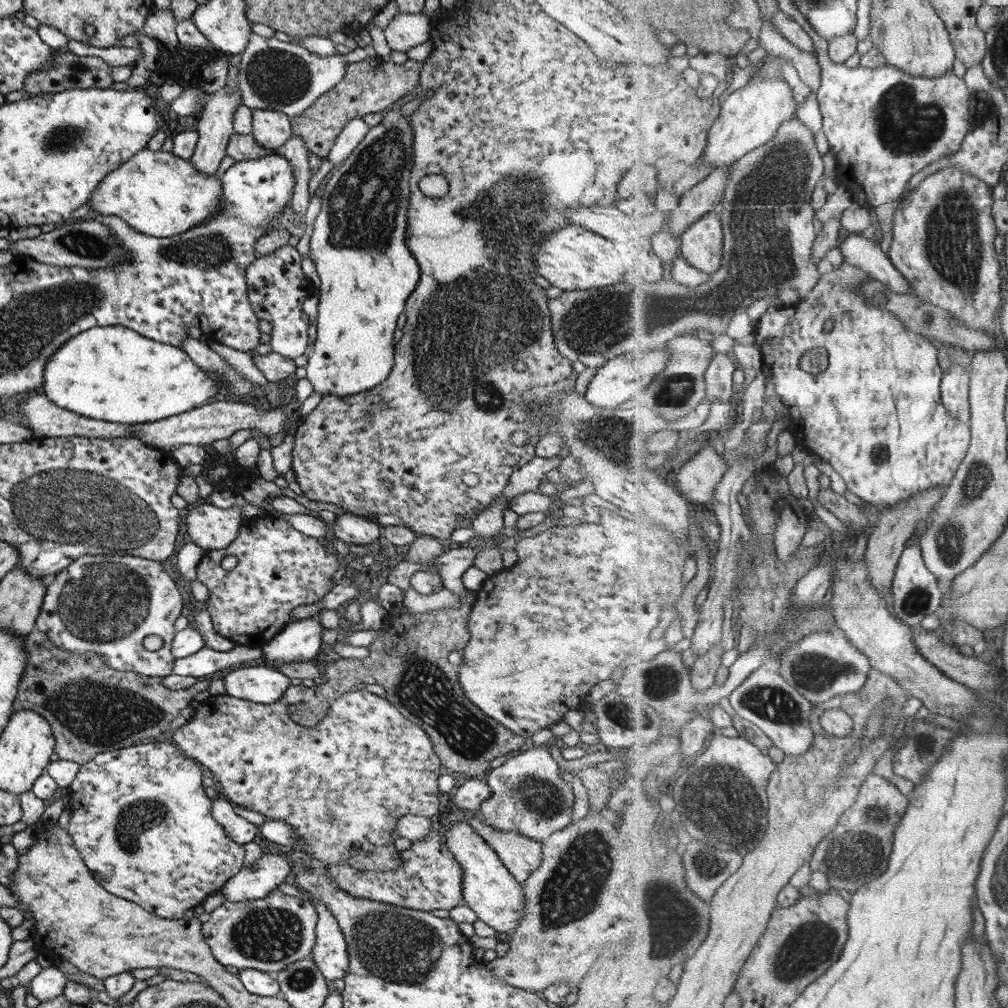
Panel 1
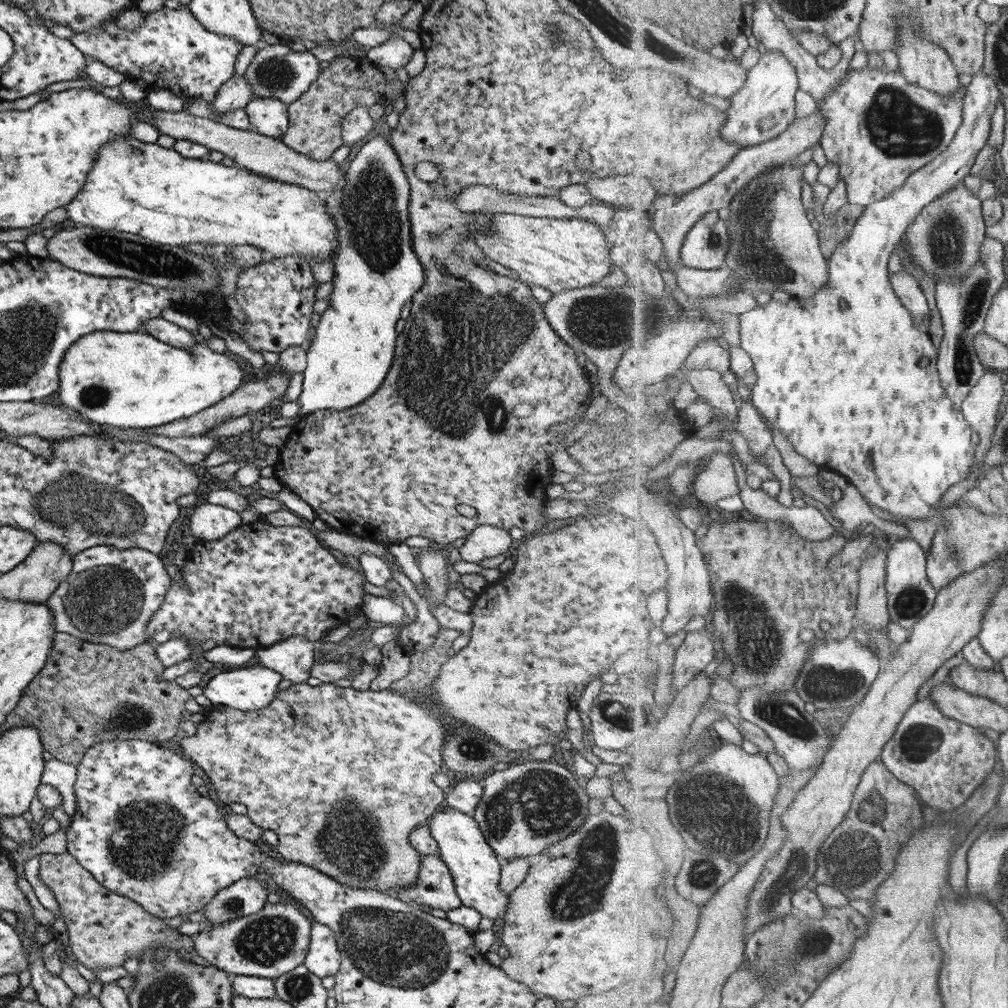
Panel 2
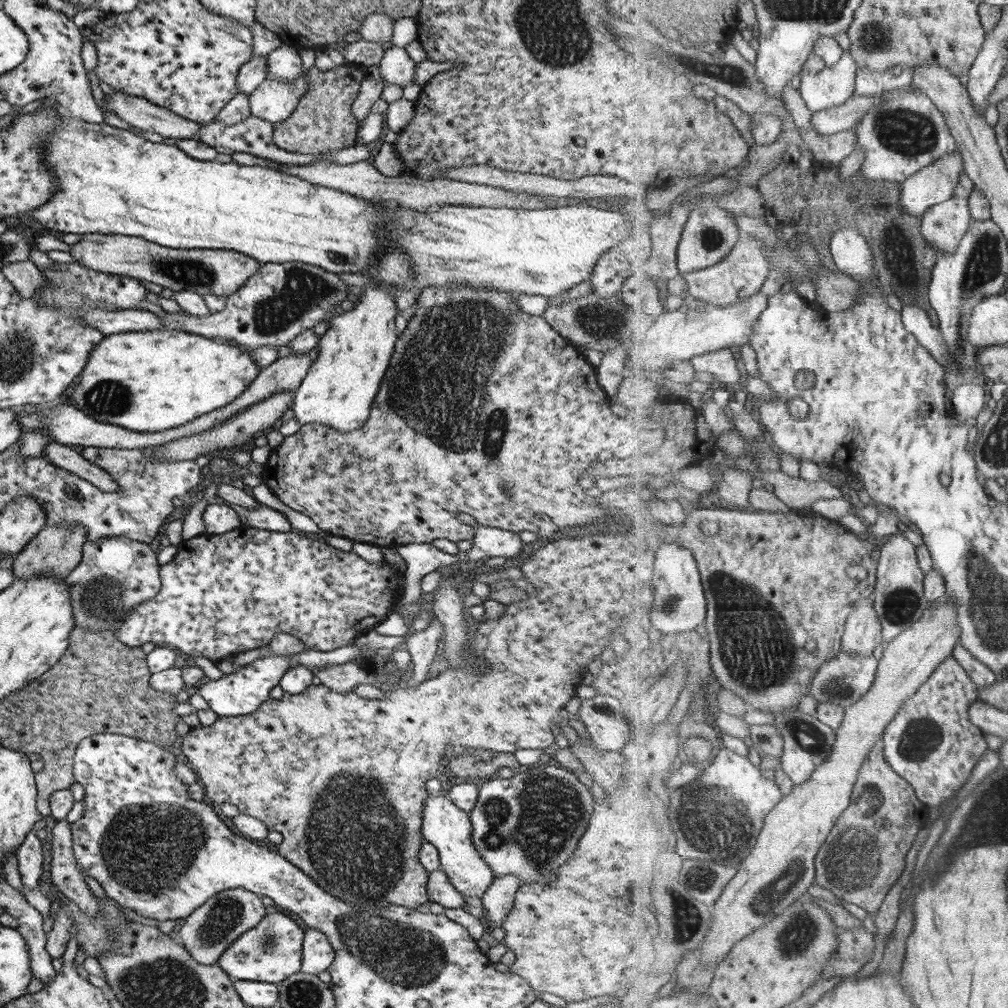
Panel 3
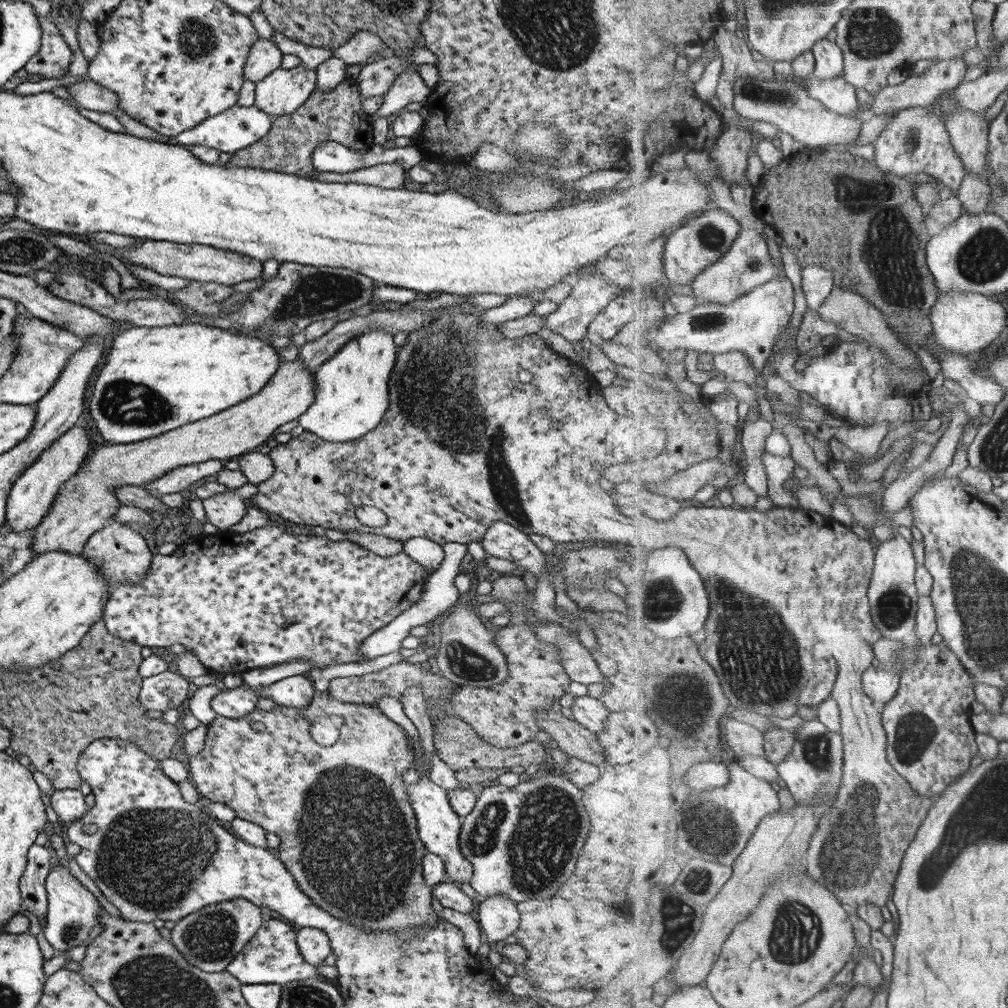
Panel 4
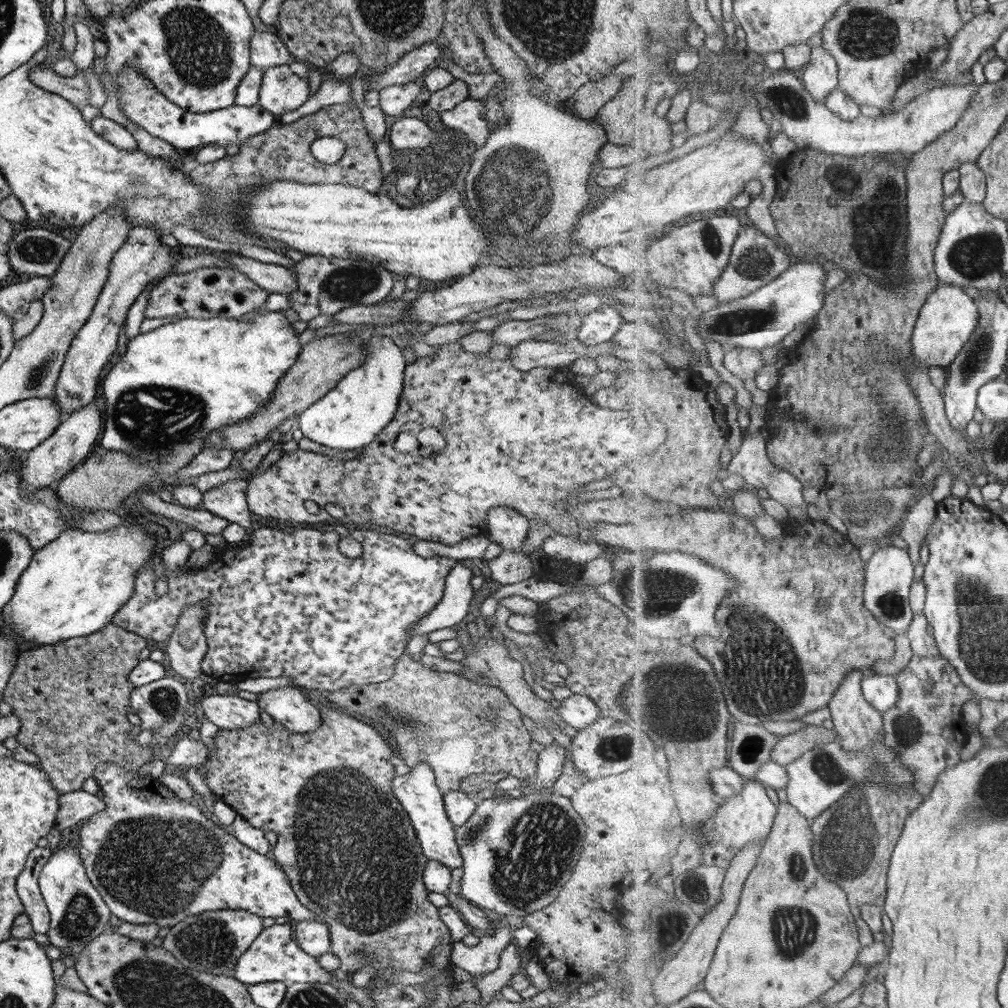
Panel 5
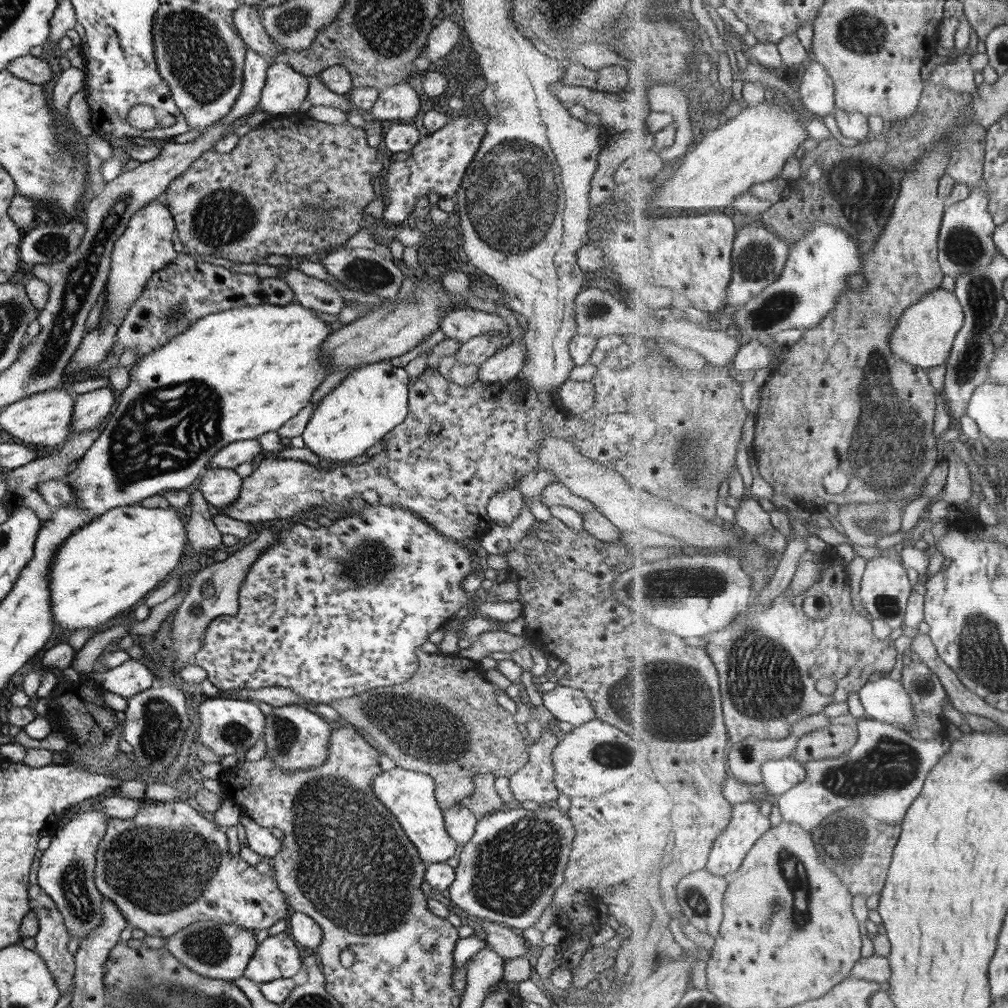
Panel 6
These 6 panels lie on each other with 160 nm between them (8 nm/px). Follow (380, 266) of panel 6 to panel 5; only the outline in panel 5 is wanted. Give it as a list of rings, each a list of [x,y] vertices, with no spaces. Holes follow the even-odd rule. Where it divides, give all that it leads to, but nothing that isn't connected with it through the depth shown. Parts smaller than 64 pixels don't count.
[[[307,255],[290,268],[295,275],[297,292],[289,294],[289,309],[295,312],[298,320],[307,322],[321,314],[334,315],[349,306],[368,306],[383,302],[393,286],[392,274],[366,261],[341,259],[337,257],[317,257]]]

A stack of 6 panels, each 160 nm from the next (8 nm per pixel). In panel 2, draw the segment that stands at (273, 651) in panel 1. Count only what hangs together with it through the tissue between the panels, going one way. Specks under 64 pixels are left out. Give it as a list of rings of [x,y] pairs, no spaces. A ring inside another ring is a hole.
[[[295,635],[260,649],[254,649],[261,666],[280,674],[283,680],[305,683],[309,669],[316,662],[316,644],[307,637]]]

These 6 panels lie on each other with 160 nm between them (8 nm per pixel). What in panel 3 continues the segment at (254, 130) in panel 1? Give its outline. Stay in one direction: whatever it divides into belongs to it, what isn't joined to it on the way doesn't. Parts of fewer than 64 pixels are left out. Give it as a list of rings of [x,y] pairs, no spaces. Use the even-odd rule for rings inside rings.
[[[302,48],[299,55],[302,74],[295,80],[267,78],[248,94],[251,116],[273,124],[285,120],[293,112],[297,101],[307,90],[306,74],[315,58],[311,48]]]

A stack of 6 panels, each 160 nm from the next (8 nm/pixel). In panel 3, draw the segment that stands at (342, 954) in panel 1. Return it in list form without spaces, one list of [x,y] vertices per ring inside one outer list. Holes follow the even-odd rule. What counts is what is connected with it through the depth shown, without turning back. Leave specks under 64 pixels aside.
[[[306,929],[302,940],[300,971],[316,975],[323,972],[335,958],[326,936],[318,930]]]

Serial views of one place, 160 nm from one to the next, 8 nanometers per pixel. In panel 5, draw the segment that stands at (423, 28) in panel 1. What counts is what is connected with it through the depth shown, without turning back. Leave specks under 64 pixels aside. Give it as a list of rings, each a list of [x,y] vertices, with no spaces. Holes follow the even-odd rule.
[[[413,81],[402,85],[389,85],[378,90],[378,107],[387,116],[401,114],[419,96],[419,85]]]

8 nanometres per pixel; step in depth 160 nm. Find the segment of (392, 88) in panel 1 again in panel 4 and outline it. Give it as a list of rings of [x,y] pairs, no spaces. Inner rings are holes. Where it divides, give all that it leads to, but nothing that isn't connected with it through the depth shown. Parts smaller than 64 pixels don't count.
[[[344,78],[328,91],[315,88],[310,97],[291,114],[272,118],[270,129],[251,146],[231,154],[226,167],[270,170],[307,177],[312,170],[310,156],[314,147],[325,140],[338,142],[352,151],[371,147],[372,129],[368,116],[362,110],[361,98],[356,83]]]

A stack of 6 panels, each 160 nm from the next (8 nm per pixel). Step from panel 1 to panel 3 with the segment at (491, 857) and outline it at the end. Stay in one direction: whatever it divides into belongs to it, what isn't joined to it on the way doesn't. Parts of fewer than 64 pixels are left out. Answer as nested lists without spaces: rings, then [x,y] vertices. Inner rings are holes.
[[[430,795],[422,807],[421,836],[422,841],[429,842],[438,853],[439,868],[446,874],[451,886],[463,896],[481,898],[485,889],[494,879],[493,871],[471,846],[471,821],[468,813],[457,808],[449,799],[439,795]]]

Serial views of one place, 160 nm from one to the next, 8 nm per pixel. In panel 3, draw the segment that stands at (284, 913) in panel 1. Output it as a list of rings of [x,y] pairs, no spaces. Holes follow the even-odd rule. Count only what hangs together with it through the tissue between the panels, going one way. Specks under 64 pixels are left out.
[[[264,913],[256,925],[242,932],[217,957],[216,965],[232,980],[280,983],[290,974],[300,971],[304,931],[282,913]]]

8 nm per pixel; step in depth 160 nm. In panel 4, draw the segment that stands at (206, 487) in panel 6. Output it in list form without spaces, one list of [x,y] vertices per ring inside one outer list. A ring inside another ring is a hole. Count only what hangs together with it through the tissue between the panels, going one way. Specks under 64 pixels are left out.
[[[247,483],[239,488],[228,489],[227,492],[204,498],[202,507],[207,523],[219,531],[227,531],[245,516],[247,504],[254,494],[256,496],[256,492],[256,485]]]

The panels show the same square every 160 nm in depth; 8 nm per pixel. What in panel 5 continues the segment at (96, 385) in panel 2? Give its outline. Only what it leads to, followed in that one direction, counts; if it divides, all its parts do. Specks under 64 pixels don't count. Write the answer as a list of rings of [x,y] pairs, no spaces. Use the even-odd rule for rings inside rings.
[[[263,309],[259,313],[260,315],[255,315],[251,321],[246,321],[246,319],[241,321],[236,318],[179,319],[173,323],[160,325],[149,332],[138,333],[129,339],[125,353],[111,366],[111,370],[105,374],[103,382],[101,382],[101,394],[103,394],[103,432],[101,432],[99,441],[101,448],[113,452],[120,450],[134,461],[151,467],[154,470],[154,480],[157,479],[165,484],[174,484],[175,473],[182,469],[197,453],[205,450],[204,438],[213,431],[224,430],[227,425],[238,423],[254,415],[261,405],[268,403],[283,372],[287,372],[297,360],[301,345],[297,342],[296,331],[291,327],[290,321],[286,320],[283,312],[270,312]]]

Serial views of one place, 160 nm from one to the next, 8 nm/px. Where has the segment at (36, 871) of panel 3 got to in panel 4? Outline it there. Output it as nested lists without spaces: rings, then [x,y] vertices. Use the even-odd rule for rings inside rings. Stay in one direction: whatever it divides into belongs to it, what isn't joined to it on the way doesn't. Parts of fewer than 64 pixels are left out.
[[[31,844],[26,852],[26,865],[18,878],[18,889],[27,910],[38,919],[46,914],[46,890],[44,882],[52,865],[53,853],[48,846]]]

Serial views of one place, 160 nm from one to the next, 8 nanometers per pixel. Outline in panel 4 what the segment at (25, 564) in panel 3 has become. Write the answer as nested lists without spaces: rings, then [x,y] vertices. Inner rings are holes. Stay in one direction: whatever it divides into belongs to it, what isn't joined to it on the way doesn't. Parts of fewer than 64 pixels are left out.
[[[297,360],[281,362],[259,392],[217,414],[142,441],[97,447],[81,468],[61,485],[47,514],[33,528],[32,554],[43,554],[49,550],[80,554],[87,539],[113,521],[113,513],[119,506],[114,493],[116,486],[142,486],[178,466],[209,459],[229,460],[258,450],[272,437],[275,428],[295,420],[313,402],[315,372],[305,369],[303,364]]]

